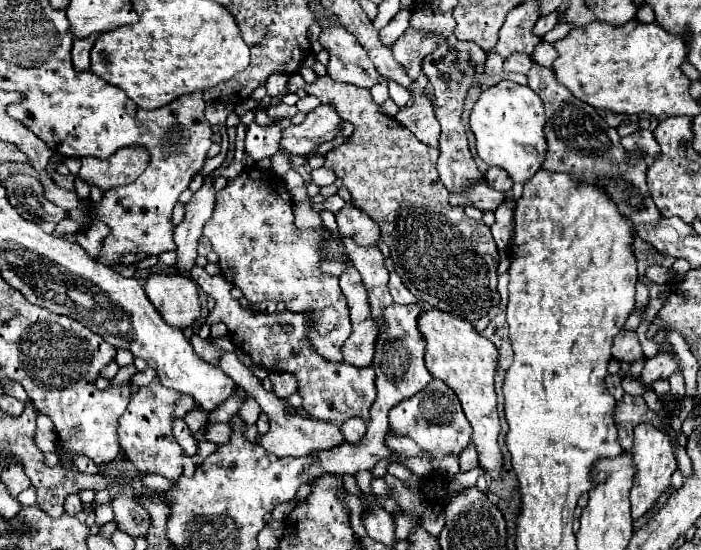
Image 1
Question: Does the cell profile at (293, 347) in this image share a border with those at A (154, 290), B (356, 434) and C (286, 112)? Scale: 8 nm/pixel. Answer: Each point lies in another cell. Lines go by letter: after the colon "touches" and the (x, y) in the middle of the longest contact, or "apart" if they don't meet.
A: touches (193, 280)
B: touches (353, 416)
C: apart

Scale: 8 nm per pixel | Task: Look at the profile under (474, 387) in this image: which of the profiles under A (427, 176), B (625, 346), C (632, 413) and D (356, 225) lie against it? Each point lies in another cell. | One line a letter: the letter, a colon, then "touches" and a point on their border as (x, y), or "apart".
A: touches (449, 313)
B: apart
C: apart
D: apart

